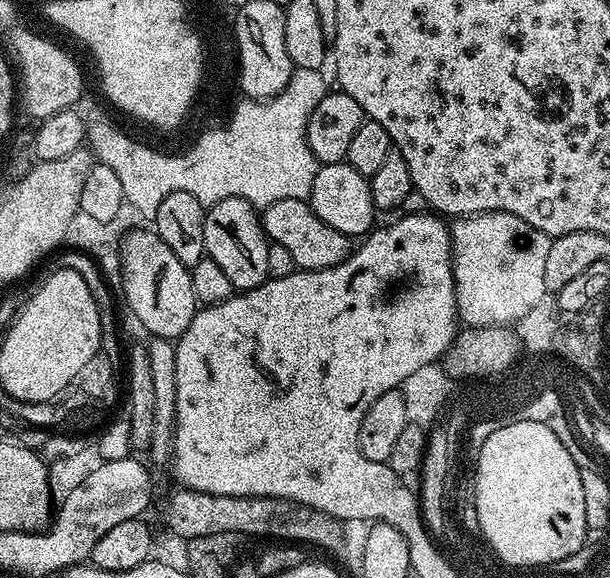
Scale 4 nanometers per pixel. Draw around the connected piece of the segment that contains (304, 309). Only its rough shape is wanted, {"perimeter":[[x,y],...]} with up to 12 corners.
{"perimeter":[[408,211],[197,308],[176,485],[384,521],[358,427],[458,332]]}

